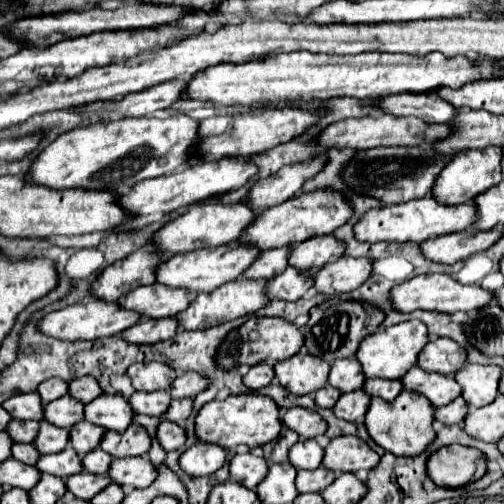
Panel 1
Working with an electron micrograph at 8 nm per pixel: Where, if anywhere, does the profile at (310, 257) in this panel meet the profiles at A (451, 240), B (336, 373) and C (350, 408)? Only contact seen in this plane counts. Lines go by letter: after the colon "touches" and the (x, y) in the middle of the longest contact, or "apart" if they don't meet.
A: apart
B: apart
C: apart

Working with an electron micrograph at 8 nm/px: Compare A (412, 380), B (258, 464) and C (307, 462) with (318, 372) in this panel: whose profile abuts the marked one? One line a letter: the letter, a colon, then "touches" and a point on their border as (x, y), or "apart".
A: apart
B: apart
C: apart

